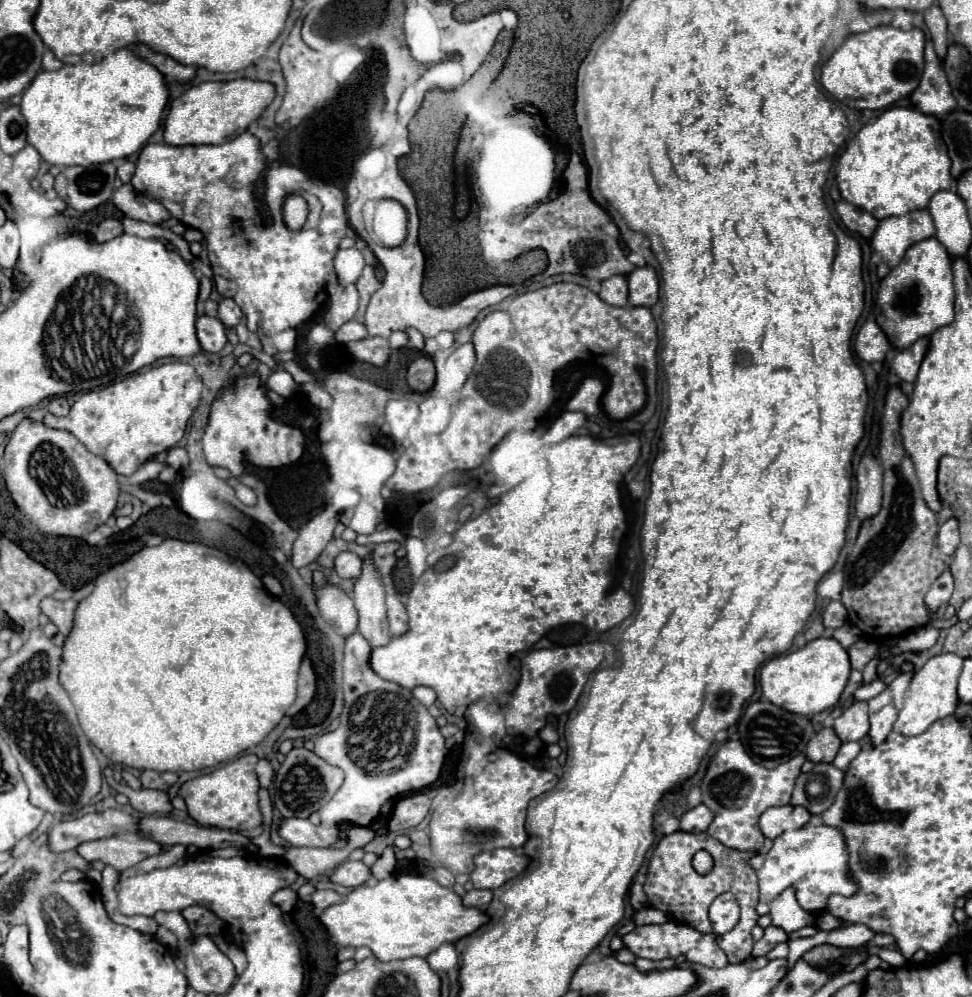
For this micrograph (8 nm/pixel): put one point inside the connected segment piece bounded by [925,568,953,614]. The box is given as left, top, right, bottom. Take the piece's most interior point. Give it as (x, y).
(942, 588)

